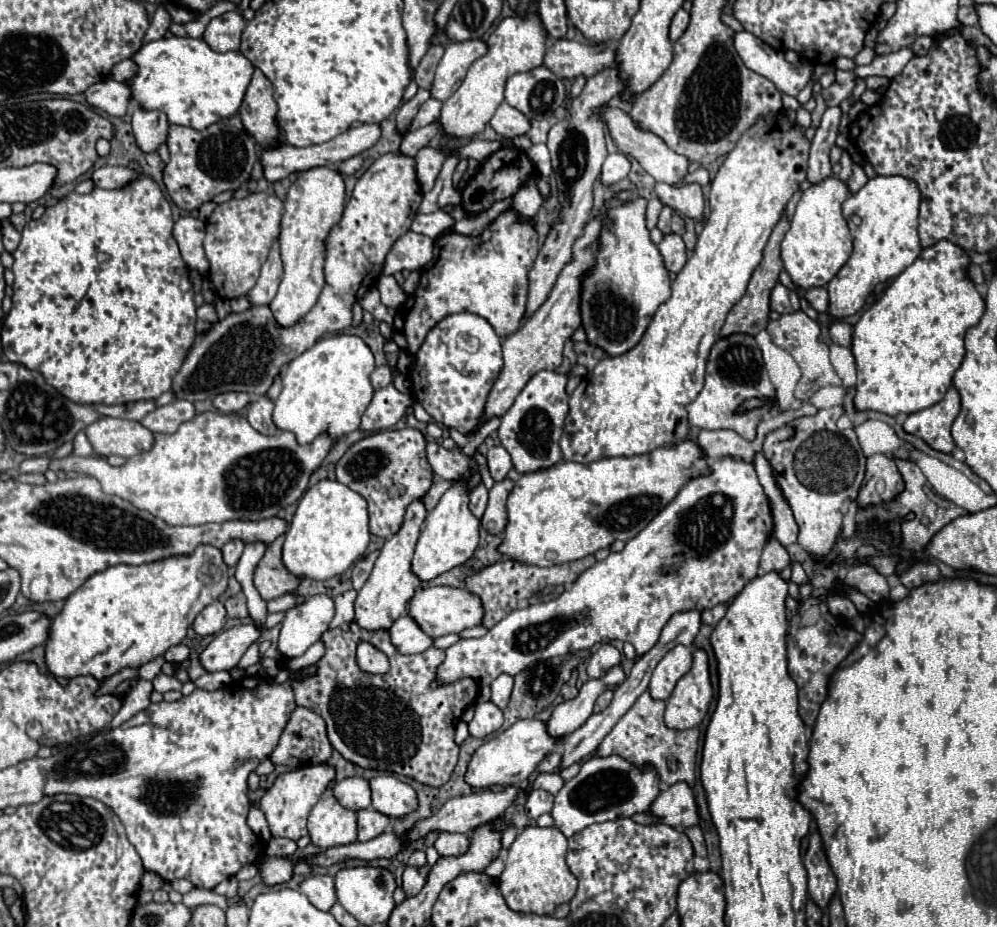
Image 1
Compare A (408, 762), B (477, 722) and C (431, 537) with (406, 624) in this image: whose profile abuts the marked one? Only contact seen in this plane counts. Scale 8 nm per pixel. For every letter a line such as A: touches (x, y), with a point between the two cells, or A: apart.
A: touches (401, 652)
B: apart
C: apart

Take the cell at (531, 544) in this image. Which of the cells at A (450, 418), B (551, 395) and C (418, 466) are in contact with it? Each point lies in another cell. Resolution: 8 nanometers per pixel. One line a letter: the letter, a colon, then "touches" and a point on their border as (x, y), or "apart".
A: apart
B: touches (542, 468)
C: apart

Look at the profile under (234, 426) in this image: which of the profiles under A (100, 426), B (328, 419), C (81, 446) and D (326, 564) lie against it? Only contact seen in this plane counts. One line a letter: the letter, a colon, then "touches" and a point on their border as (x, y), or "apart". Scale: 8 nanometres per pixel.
A: touches (143, 450)
B: touches (309, 442)
C: touches (81, 455)
D: touches (300, 497)

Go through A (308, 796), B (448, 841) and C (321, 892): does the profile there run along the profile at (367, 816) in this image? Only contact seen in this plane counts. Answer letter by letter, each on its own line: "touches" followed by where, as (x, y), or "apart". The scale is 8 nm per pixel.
A: apart
B: apart
C: apart

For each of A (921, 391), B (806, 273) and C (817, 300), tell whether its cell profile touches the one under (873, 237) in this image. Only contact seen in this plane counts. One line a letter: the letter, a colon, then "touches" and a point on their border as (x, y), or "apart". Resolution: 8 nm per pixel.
A: touches (907, 266)
B: touches (851, 240)
C: touches (828, 298)

